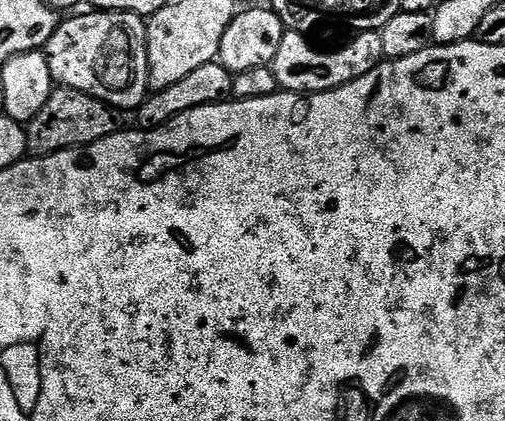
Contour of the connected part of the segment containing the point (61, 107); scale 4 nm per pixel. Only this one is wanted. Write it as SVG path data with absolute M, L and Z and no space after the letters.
M54 88L43 111L27 125L27 147L33 157L46 157L64 149L83 149L99 139L107 139L122 128L122 114L106 101L95 99L83 91Z

